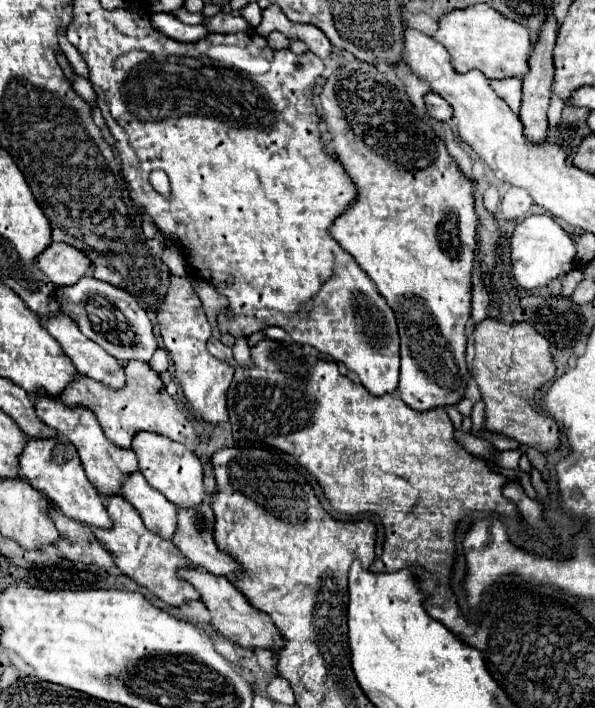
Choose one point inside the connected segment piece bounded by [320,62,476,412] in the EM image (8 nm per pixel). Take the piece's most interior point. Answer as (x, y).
(412, 229)

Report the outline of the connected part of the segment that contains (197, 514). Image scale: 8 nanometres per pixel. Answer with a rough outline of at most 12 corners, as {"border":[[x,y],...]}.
{"border":[[208,502],[178,508],[172,542],[194,566],[236,582],[242,566],[214,542]]}

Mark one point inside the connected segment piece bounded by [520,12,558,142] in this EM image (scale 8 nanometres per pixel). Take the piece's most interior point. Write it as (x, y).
(536, 83)

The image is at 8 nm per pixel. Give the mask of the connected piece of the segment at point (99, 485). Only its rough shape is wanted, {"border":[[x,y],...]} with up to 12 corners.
{"border":[[46,394],[38,418],[70,440],[88,480],[120,494],[138,472],[132,450],[112,444],[86,408],[68,410]]}

